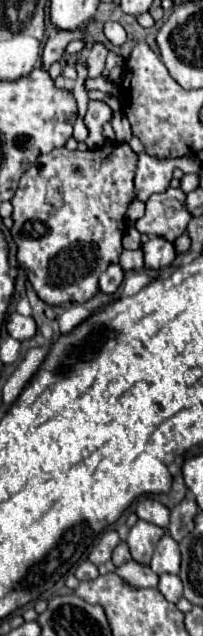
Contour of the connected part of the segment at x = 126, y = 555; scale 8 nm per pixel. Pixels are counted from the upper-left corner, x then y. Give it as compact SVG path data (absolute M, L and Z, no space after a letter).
M121 541L121 543L115 547L115 551L113 551L113 563L115 563L115 565L121 565L121 563L125 563L125 561L129 561L129 559L131 559L131 551L129 551L127 543Z

